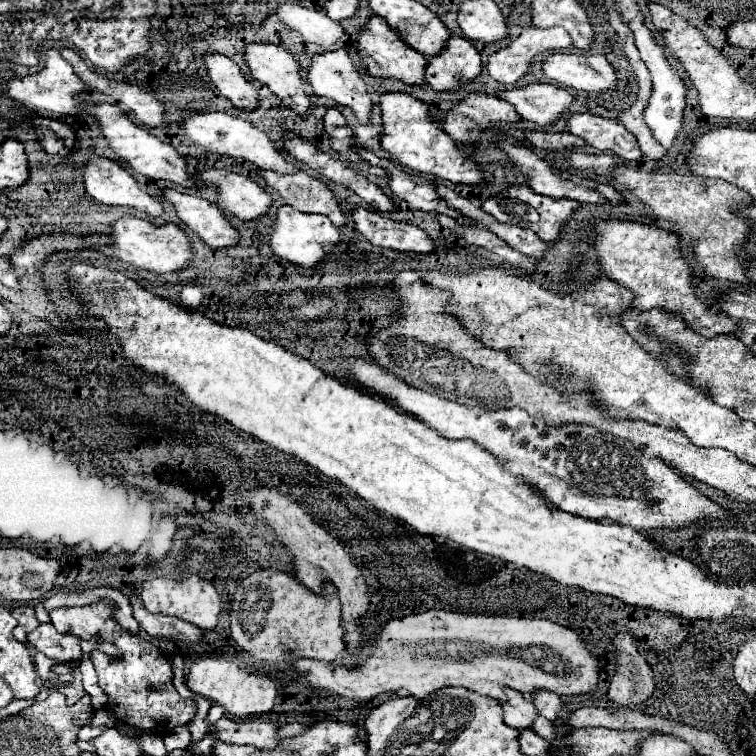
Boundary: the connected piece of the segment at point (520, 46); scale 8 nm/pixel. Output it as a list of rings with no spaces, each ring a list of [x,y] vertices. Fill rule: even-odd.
[[[527,26],[507,48],[489,54],[487,72],[501,84],[513,84],[527,72],[527,64],[535,54],[567,48],[571,48],[571,40],[563,28],[541,30],[537,26]]]

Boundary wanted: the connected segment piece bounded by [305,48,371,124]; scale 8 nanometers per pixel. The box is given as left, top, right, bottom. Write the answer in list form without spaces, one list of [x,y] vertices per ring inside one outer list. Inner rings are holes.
[[[345,48],[331,50],[331,52],[319,52],[319,54],[309,56],[309,62],[305,68],[305,78],[317,96],[325,96],[325,98],[331,98],[335,104],[345,104],[345,106],[353,108],[359,122],[369,124],[371,98],[367,96],[365,82],[359,78],[359,68],[353,64],[353,60],[349,58]]]

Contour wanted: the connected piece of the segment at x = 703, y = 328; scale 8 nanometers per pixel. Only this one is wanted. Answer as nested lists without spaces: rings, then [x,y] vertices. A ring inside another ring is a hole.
[[[597,220],[595,230],[599,232],[593,240],[599,270],[609,280],[615,280],[633,292],[633,310],[645,312],[659,308],[673,312],[687,324],[687,328],[707,338],[731,334],[735,330],[735,322],[729,316],[715,312],[713,308],[709,310],[709,306],[695,298],[693,276],[679,252],[679,238],[675,234],[631,220]]]

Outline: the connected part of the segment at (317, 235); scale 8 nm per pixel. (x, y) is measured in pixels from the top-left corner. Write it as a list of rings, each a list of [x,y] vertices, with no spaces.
[[[283,204],[283,206],[279,206],[279,210],[273,218],[273,224],[271,224],[269,248],[281,260],[289,260],[289,262],[301,264],[305,268],[313,268],[317,262],[321,262],[325,258],[325,254],[335,250],[335,244],[339,240],[341,240],[341,234],[327,216],[323,216],[323,214],[305,214],[305,212],[299,212],[295,208]]]

